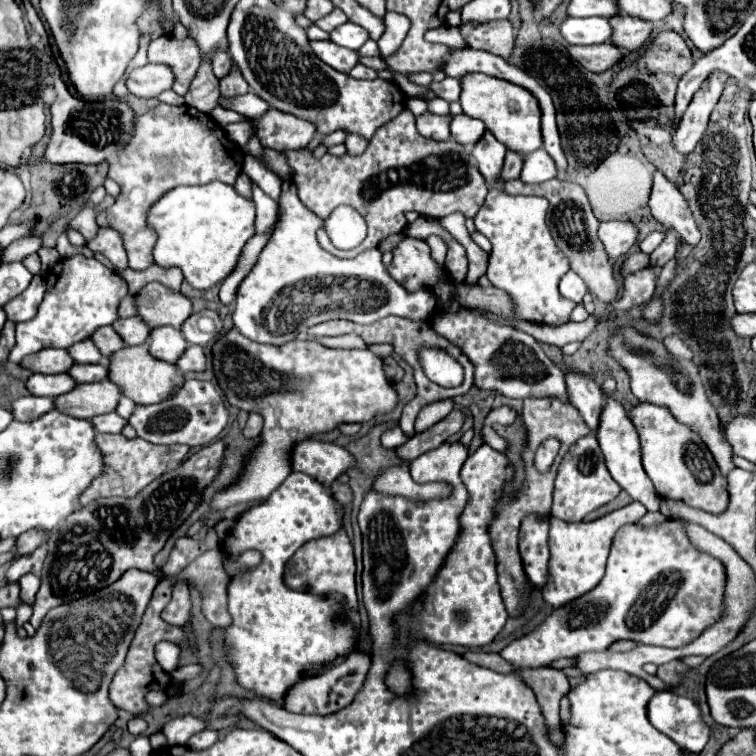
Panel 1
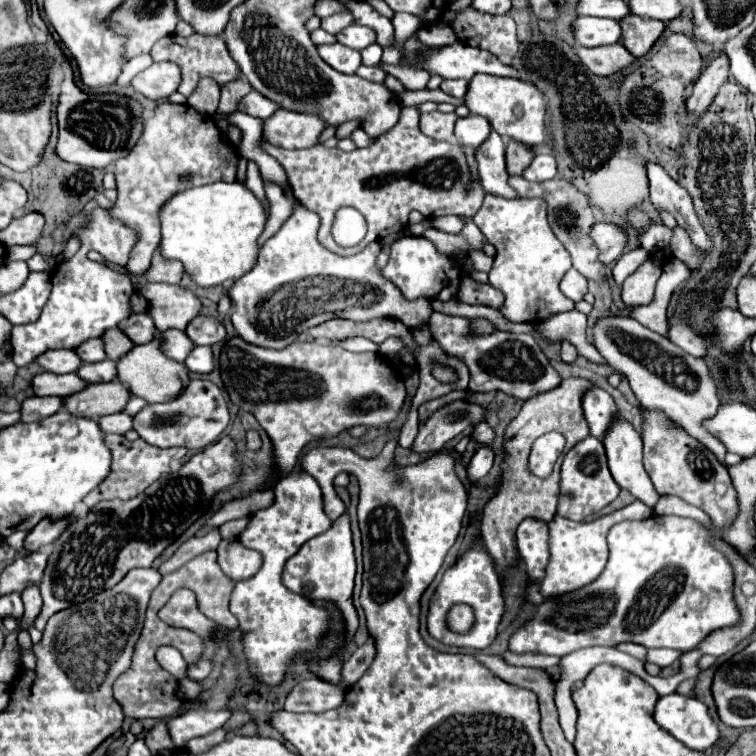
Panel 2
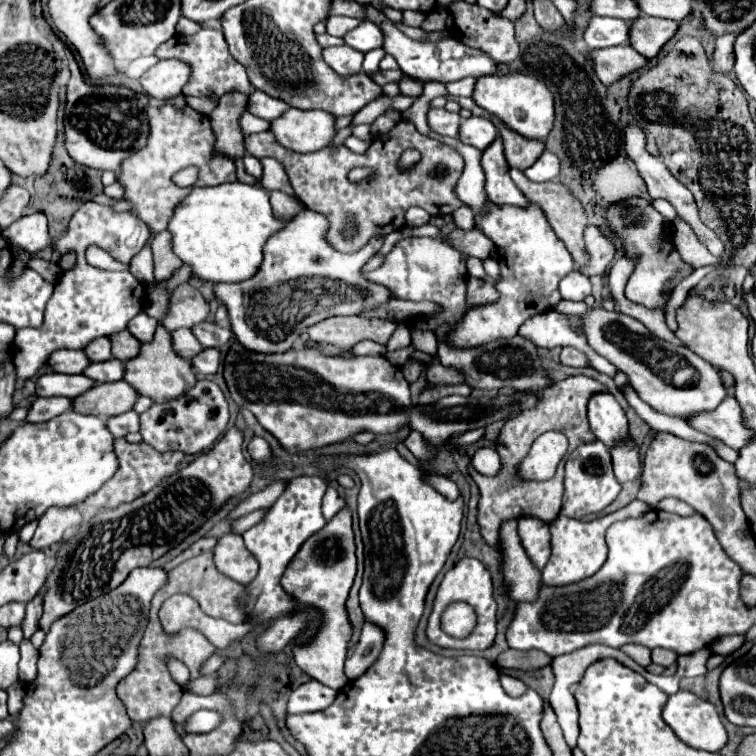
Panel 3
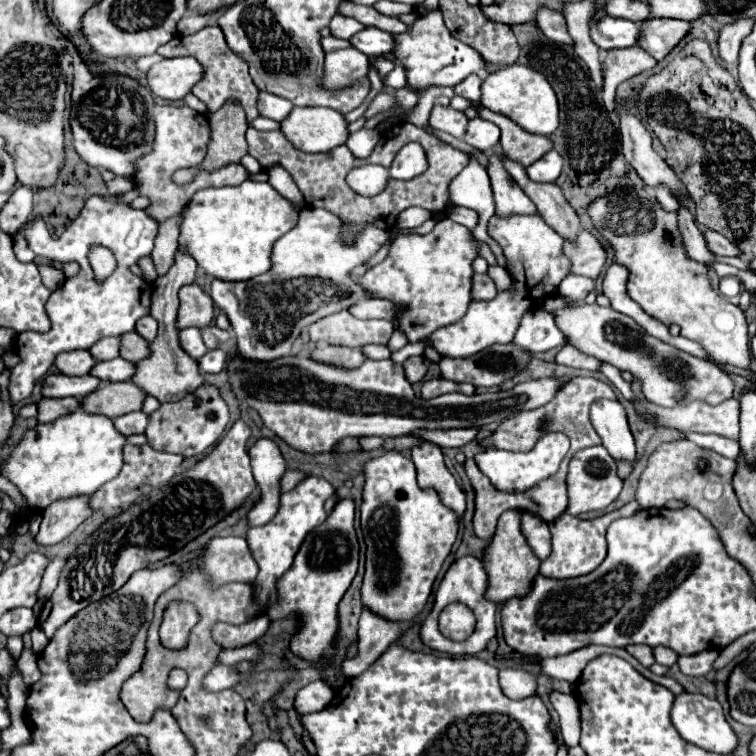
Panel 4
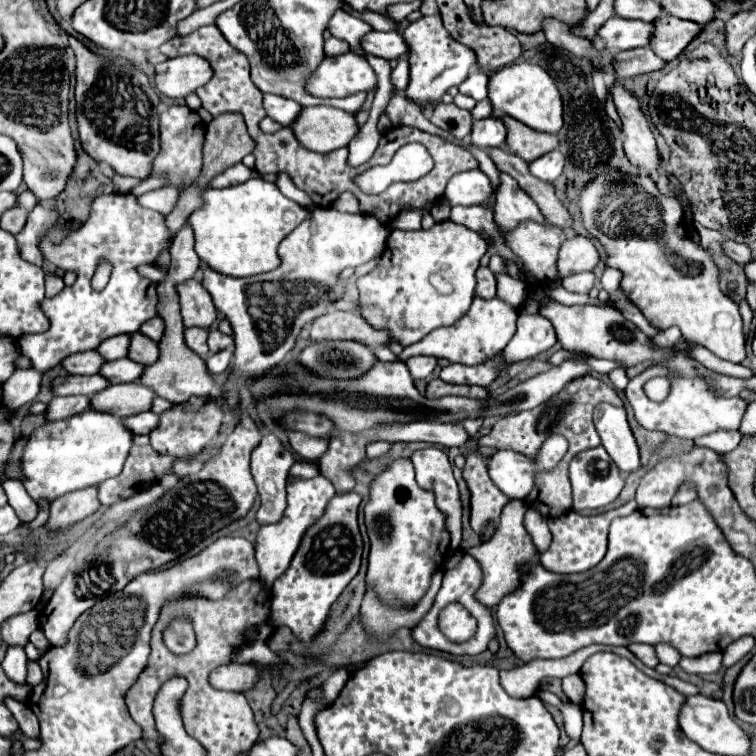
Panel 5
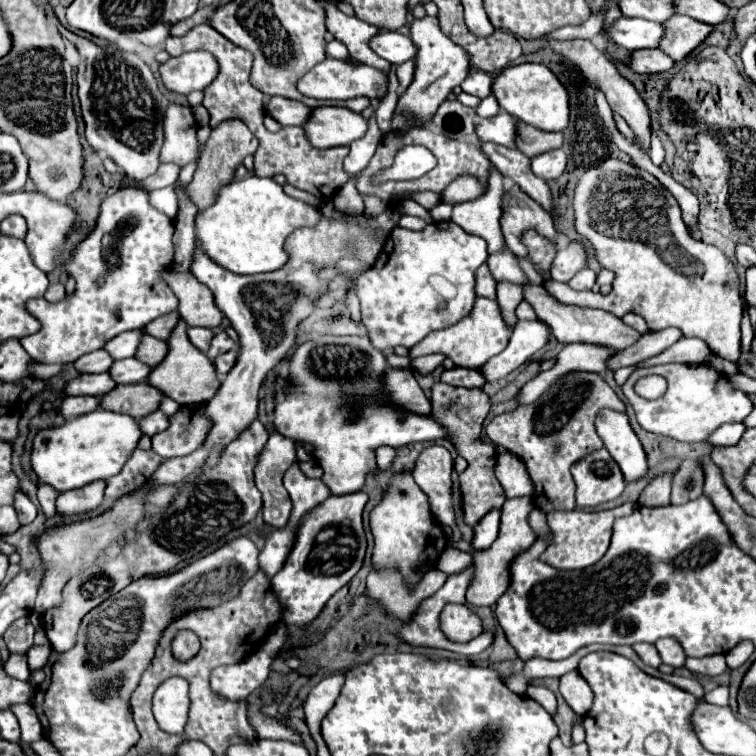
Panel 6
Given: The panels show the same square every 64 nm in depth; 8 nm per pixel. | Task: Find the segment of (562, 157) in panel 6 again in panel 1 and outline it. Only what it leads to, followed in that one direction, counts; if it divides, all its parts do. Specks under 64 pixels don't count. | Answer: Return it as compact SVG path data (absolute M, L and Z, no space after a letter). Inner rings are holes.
M538 148L536 152L532 152L524 158L520 180L524 180L526 184L542 184L546 180L556 178L556 174L558 172L556 172L552 158L542 148Z

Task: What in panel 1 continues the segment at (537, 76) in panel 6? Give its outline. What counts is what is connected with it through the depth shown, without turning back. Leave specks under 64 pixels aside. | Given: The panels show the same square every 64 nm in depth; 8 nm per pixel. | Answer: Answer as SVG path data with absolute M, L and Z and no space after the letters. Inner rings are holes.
M468 74L460 78L462 82L462 92L460 92L460 106L464 114L484 120L486 128L500 140L508 150L520 152L522 156L538 150L542 146L542 136L540 136L540 108L536 98L506 80L496 80L486 74Z

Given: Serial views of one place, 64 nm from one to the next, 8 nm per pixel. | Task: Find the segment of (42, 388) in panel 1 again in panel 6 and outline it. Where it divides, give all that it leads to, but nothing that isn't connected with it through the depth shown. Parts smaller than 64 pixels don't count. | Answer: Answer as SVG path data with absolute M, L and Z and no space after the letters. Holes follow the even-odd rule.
M108 372L104 374L80 374L74 380L66 382L66 394L90 394L90 396L104 396L106 392L110 392L116 384L112 382L112 378L108 376Z

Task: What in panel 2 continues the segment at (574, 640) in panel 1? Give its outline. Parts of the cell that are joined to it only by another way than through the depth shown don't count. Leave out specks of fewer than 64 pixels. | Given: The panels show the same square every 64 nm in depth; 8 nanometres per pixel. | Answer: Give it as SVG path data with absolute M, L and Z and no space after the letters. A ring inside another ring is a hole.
M654 516L654 518L648 518L648 520L638 520L638 522L628 522L626 520L626 522L616 524L610 530L610 534L608 534L610 558L608 558L608 564L606 564L602 576L596 578L592 584L588 584L588 588L580 588L576 592L564 594L564 596L560 596L556 600L546 600L544 604L540 604L536 616L530 622L526 622L516 634L512 634L508 650L516 652L516 654L536 652L536 654L546 654L546 656L566 656L566 654L576 652L580 648L588 648L588 646L616 646L620 642L636 642L636 644L642 644L642 646L664 646L664 648L674 648L674 650L680 650L680 652L692 650L712 630L718 630L722 626L738 622L738 608L736 608L736 604L732 600L732 578L734 578L732 566L728 564L728 560L718 550L714 550L708 544L708 536L710 536L708 530L702 528L698 522L694 522L690 518L678 518L678 516Z

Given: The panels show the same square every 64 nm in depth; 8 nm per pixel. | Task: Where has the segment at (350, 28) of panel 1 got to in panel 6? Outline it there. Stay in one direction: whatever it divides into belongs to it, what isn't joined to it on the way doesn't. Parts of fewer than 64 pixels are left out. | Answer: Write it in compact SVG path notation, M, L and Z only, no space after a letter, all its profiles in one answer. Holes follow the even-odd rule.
M380 30L376 36L372 36L370 48L396 66L416 56L414 42L396 30Z

